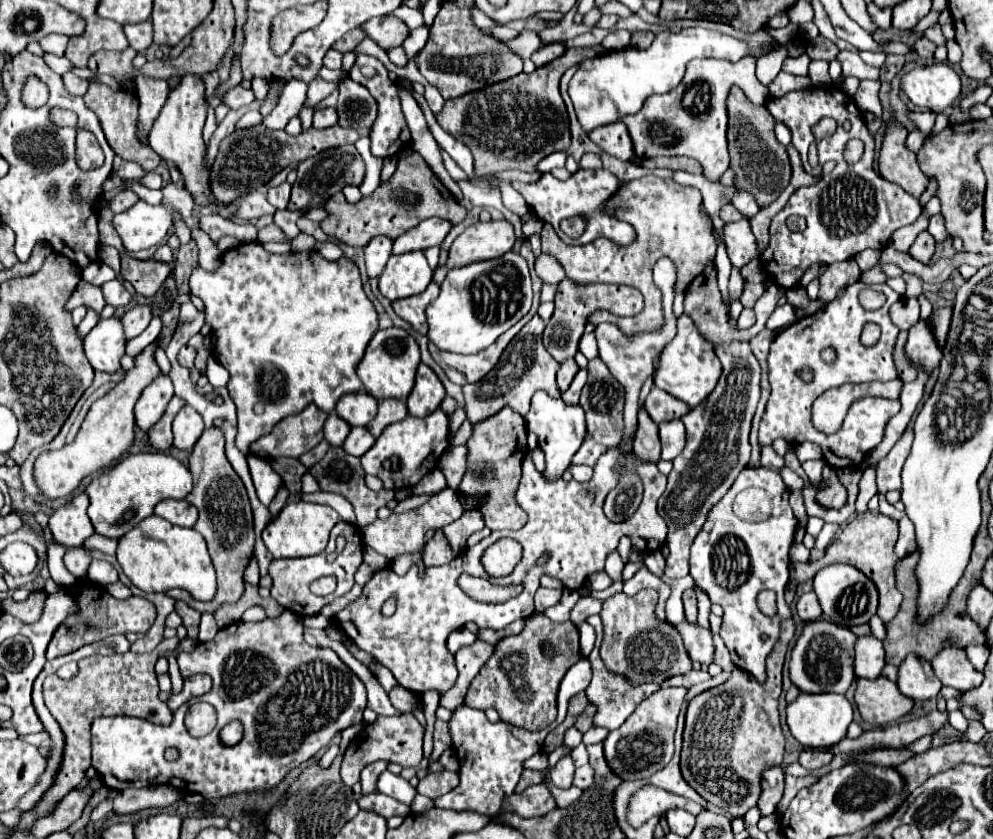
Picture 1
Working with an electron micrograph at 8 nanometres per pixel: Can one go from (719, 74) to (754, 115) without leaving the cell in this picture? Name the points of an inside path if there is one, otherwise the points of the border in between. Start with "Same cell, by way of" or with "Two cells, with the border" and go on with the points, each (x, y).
Two cells, with the border (730, 167), (730, 154), (726, 133), (728, 128), (727, 98), (731, 86), (738, 86), (746, 94), (746, 97), (756, 105), (765, 105)

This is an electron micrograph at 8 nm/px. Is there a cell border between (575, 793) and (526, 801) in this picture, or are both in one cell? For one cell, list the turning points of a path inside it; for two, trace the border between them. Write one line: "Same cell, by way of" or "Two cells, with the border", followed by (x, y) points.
Two cells, with the border (544, 781), (544, 783), (547, 783), (548, 789), (550, 789), (551, 791), (552, 797), (555, 797), (555, 802), (557, 803), (558, 807)

